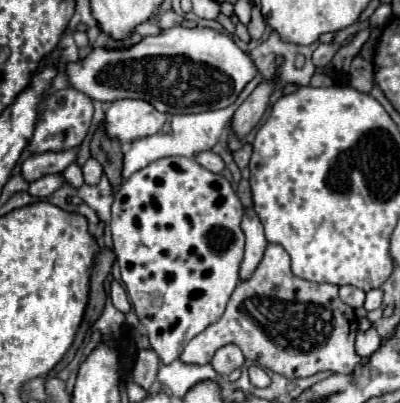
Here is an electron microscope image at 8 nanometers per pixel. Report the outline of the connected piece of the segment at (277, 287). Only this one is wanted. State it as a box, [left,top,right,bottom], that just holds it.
[181,244,363,378]

